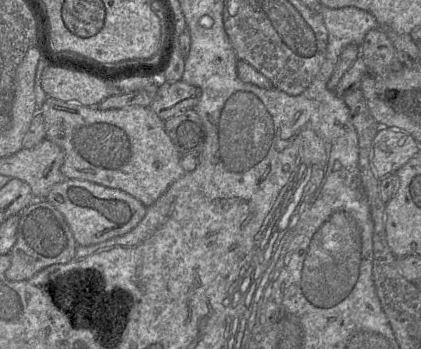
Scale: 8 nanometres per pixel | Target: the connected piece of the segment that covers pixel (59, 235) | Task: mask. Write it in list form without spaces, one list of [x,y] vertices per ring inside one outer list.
[[[34,198],[19,214],[16,242],[10,252],[11,264],[6,277],[10,281],[28,280],[51,265],[72,260],[77,247],[78,244],[61,212],[45,198]]]

